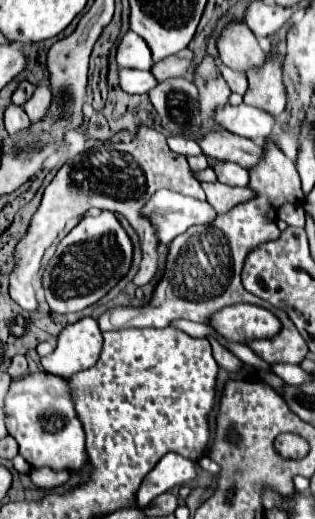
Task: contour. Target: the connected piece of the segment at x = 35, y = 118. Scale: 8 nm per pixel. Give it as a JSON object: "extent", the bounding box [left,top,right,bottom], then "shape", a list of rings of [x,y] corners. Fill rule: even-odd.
{"extent":[24,86,52,122],"shape":[[[36,86],[32,98],[24,104],[24,110],[26,110],[26,114],[28,114],[28,118],[32,122],[40,122],[48,114],[50,104],[52,104],[52,92],[50,92],[50,88],[48,86]]]}

